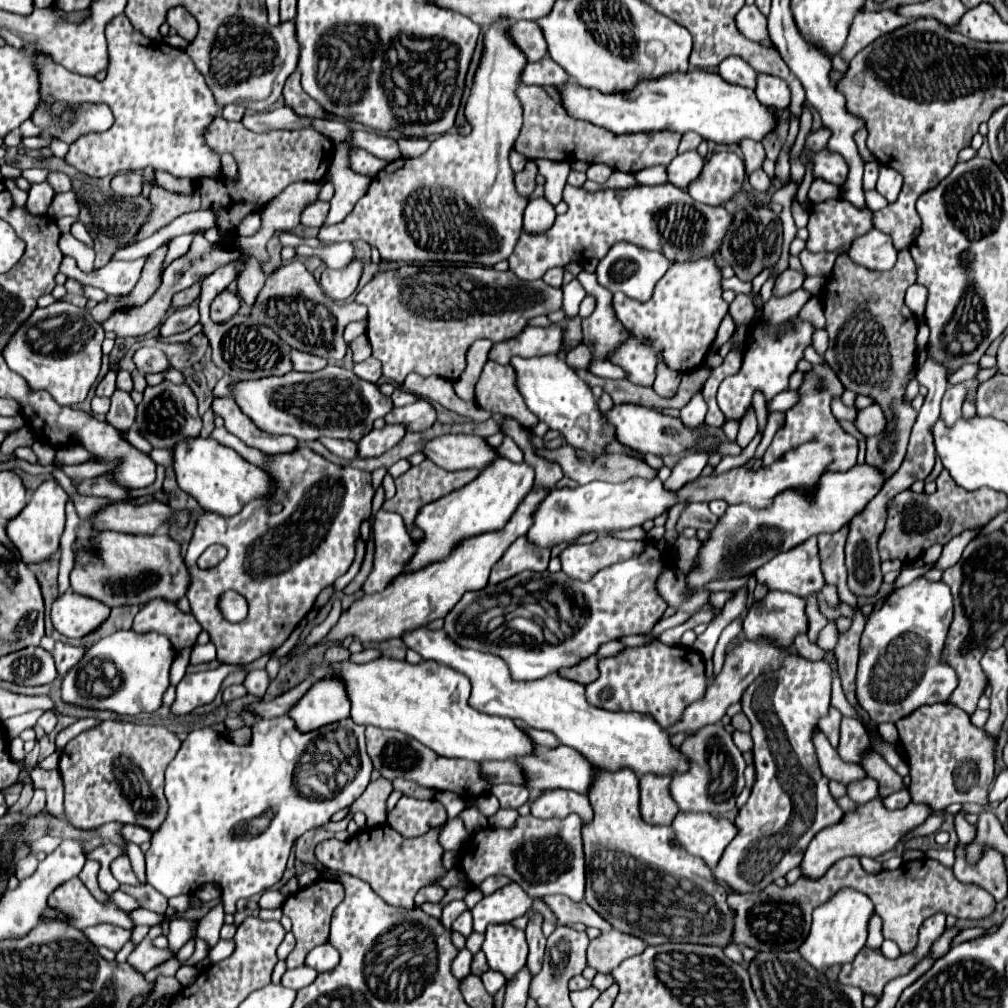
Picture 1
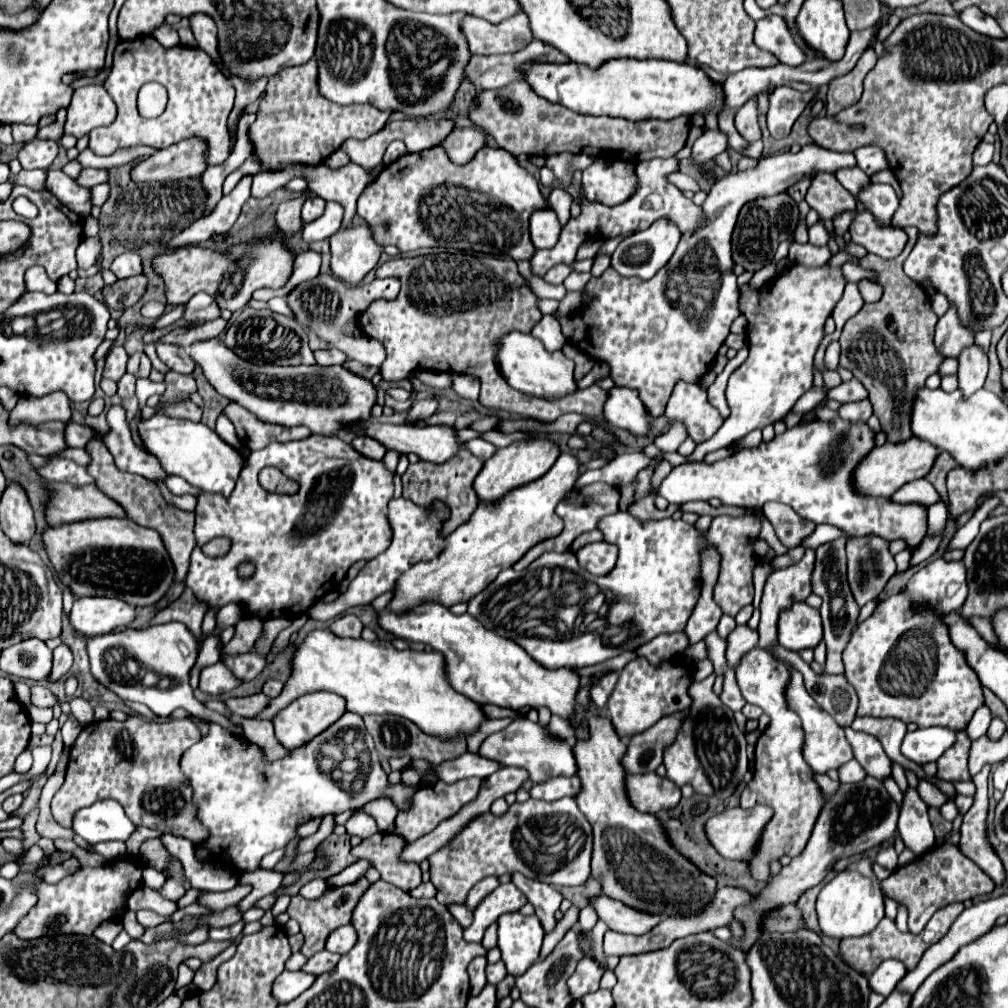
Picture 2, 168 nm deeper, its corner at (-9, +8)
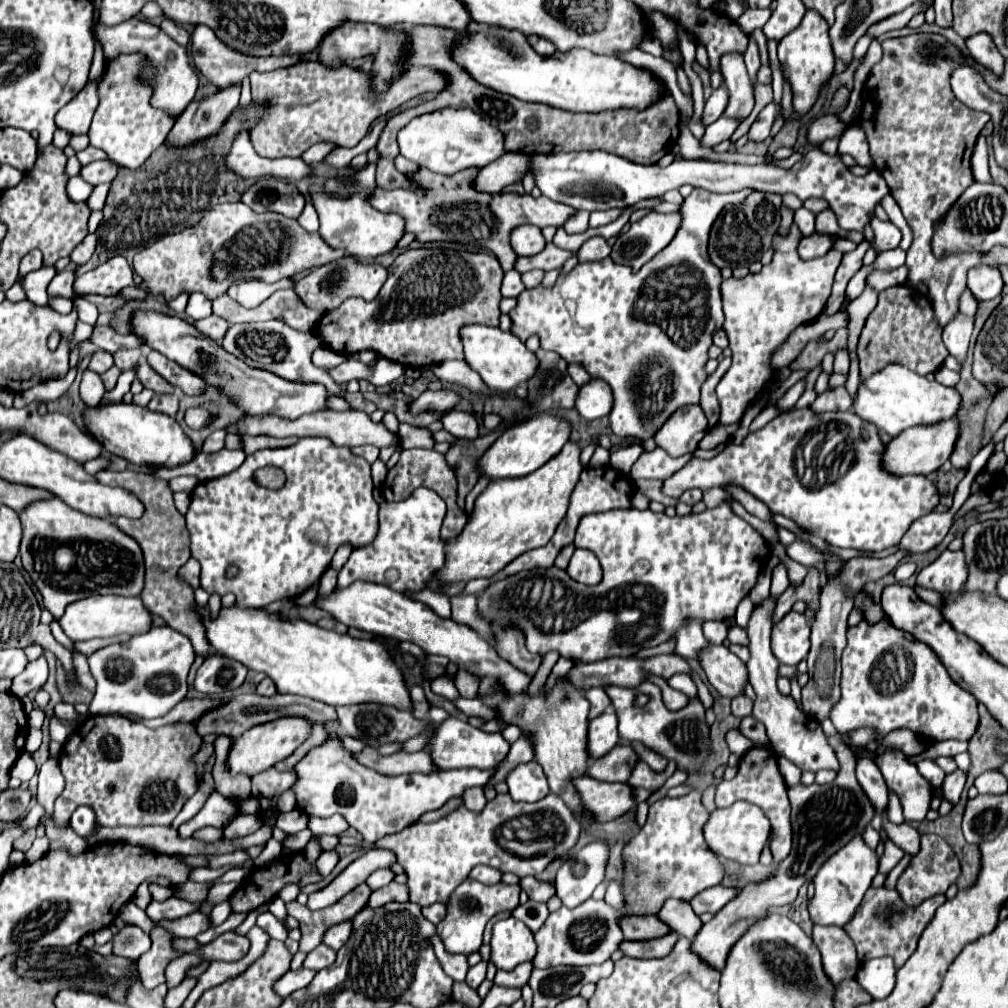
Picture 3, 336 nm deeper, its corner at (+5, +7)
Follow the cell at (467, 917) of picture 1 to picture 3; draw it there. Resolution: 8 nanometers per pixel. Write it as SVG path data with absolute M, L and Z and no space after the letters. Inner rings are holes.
M433 903L433 905L429 905L429 907L423 907L421 913L423 913L433 925L437 925L437 921L441 921L441 917L445 917L445 905L443 905L443 903Z

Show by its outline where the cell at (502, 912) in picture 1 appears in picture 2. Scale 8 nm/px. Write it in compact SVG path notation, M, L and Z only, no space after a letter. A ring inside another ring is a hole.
M511 882L497 886L495 892L491 892L483 900L483 904L479 904L479 908L475 908L473 924L469 928L465 928L463 938L469 942L481 942L483 932L489 924L497 922L497 918L501 914L521 910L525 906L525 902L527 902L527 898L523 896L523 892L519 892Z

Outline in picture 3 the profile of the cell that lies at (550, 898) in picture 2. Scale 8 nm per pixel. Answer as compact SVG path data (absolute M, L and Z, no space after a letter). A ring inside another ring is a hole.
M523 877L521 889L529 895L529 899L543 901L543 903L555 895L555 883L553 881L539 881L535 877Z

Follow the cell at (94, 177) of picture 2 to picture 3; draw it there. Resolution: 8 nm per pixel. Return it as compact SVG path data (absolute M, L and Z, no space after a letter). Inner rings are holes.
M101 159L101 161L93 161L89 165L85 165L81 169L81 177L93 185L99 185L99 183L111 183L119 173L119 167Z

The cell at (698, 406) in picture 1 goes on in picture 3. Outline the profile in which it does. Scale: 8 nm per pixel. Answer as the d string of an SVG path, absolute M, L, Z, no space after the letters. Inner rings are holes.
M793 409L769 421L763 429L749 433L741 445L727 443L725 449L709 461L693 457L681 471L663 481L663 493L679 499L685 489L707 489L739 483L761 499L773 513L781 513L799 525L817 529L817 535L833 547L883 551L897 545L913 521L931 513L939 505L939 493L927 477L895 477L883 471L883 453L885 445L879 437L877 425L863 421L851 411L831 411L821 415L811 409ZM783 481L789 483L787 489L783 489Z

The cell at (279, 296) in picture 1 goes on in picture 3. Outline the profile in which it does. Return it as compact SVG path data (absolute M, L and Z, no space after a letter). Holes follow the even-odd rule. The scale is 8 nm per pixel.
M345 255L333 263L327 263L327 265L313 269L309 275L305 275L301 281L297 281L295 291L307 307L325 313L329 309L335 309L335 305L341 305L341 301L345 301L349 297L363 297L365 301L375 299L379 289L385 283L385 277L387 277L387 269L383 265L363 263L357 257ZM341 265L343 265L343 271L341 271Z

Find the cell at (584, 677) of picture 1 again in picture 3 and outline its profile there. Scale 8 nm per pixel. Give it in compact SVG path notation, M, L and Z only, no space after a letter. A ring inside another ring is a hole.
M591 687L587 693L587 701L591 703L591 711L589 711L589 719L595 719L595 717L599 717L609 705L611 705L611 701L609 701L609 697L607 697L607 693L601 689L601 687Z

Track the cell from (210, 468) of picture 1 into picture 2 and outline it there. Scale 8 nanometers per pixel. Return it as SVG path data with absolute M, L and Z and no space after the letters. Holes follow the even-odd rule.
M157 412L151 420L139 422L139 434L143 438L147 452L159 458L161 468L167 474L177 474L197 490L221 494L225 498L229 498L235 490L235 482L245 466L245 460L237 448L229 446L225 440L217 436L215 430L207 428L205 424L171 418Z

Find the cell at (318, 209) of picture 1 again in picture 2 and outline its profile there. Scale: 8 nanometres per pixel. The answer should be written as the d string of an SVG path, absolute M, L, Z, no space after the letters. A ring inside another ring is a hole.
M311 198L311 200L307 200L305 204L303 204L303 212L301 212L301 218L305 220L305 222L313 222L313 220L317 220L323 212L325 212L325 200L323 198Z

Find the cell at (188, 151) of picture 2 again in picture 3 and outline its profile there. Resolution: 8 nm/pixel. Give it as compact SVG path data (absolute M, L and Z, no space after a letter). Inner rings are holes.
M227 85L215 95L209 95L201 101L193 101L185 113L175 121L169 143L171 145L191 145L193 141L211 137L221 131L227 115L239 105L241 85Z

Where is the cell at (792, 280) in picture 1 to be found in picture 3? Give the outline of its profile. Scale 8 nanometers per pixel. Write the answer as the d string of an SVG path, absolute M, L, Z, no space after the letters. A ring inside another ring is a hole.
M815 231L809 237L803 237L799 243L799 253L803 259L809 257L821 257L825 255L833 245L835 245L835 237L843 237L843 235L833 235L833 233L819 233Z

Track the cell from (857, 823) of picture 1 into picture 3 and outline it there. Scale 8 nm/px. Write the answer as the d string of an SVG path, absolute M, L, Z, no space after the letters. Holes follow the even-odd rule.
M841 735L827 737L827 743L833 747L837 759L841 761L839 775L829 785L791 785L787 793L791 793L791 827L793 827L793 849L781 865L777 865L775 877L759 883L747 885L733 901L729 901L715 917L705 923L695 939L691 941L691 951L709 967L721 971L725 965L725 957L733 947L733 941L741 937L741 933L757 919L761 919L769 907L789 905L797 897L797 889L813 879L813 873L837 851L845 841L851 841L855 835L863 833L865 825L875 815L873 805L855 779L855 755L847 747Z

